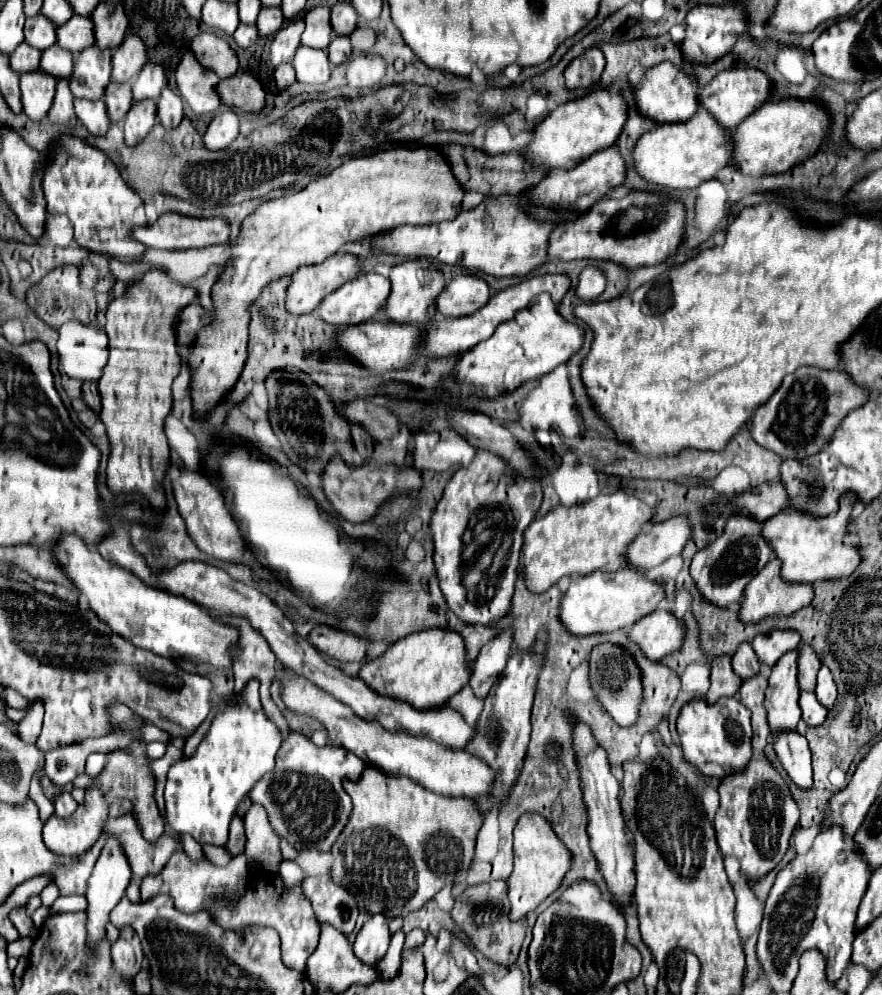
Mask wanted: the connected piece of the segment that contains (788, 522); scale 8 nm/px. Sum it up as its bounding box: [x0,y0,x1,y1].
[762,495,860,583]

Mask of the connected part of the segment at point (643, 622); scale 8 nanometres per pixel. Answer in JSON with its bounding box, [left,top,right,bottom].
[628,611,684,661]

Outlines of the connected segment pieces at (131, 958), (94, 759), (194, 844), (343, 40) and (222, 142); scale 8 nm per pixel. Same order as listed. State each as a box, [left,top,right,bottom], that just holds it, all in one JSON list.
[[112,929,144,979],[85,753,106,778],[180,835,204,859],[328,37,352,65],[204,111,238,151]]

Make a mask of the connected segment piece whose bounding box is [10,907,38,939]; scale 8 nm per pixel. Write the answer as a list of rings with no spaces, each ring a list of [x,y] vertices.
[[[24,907],[14,909],[14,911],[10,913],[10,917],[12,917],[12,923],[14,923],[14,927],[18,929],[20,937],[30,937],[30,939],[36,939],[38,929],[36,929],[36,927],[34,927],[34,923],[30,921],[30,917],[26,915],[26,909],[24,909]]]

